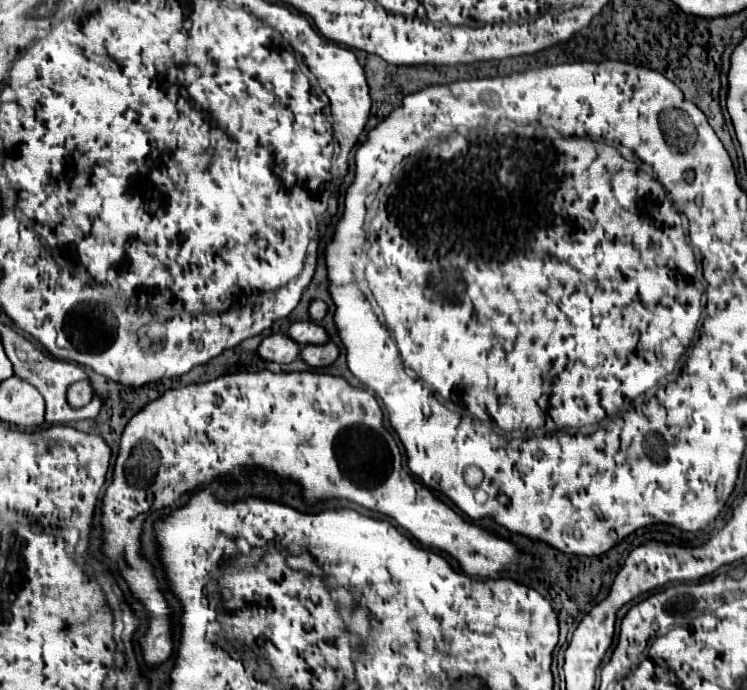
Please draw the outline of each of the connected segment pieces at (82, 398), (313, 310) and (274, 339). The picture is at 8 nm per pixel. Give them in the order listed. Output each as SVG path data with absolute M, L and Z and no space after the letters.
M80 380L80 382L76 382L76 384L72 384L68 388L68 402L74 408L86 406L92 398L94 398L94 390L92 390L92 386L90 386L88 380Z
M314 300L314 302L310 304L310 318L312 318L314 322L320 322L320 320L326 316L326 312L328 312L328 306L326 306L324 302Z
M278 332L278 334L264 338L264 342L258 348L258 354L260 354L260 358L264 358L268 362L290 364L300 356L300 350L302 350L302 346L296 344L296 340L292 340L284 332Z

